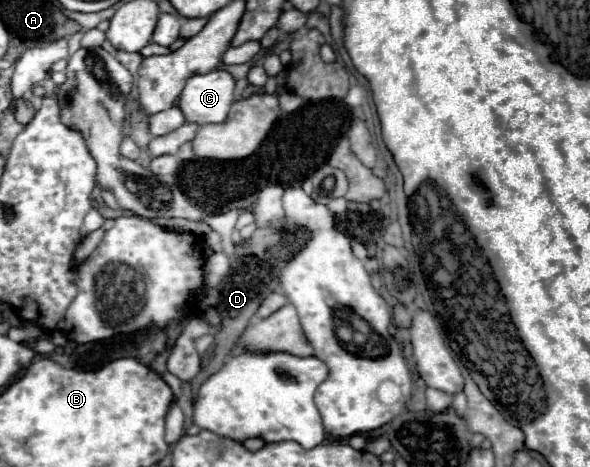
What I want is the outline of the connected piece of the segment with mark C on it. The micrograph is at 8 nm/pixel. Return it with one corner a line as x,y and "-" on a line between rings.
226,69
194,75
178,99
178,107
190,123
220,123
234,103
234,77

